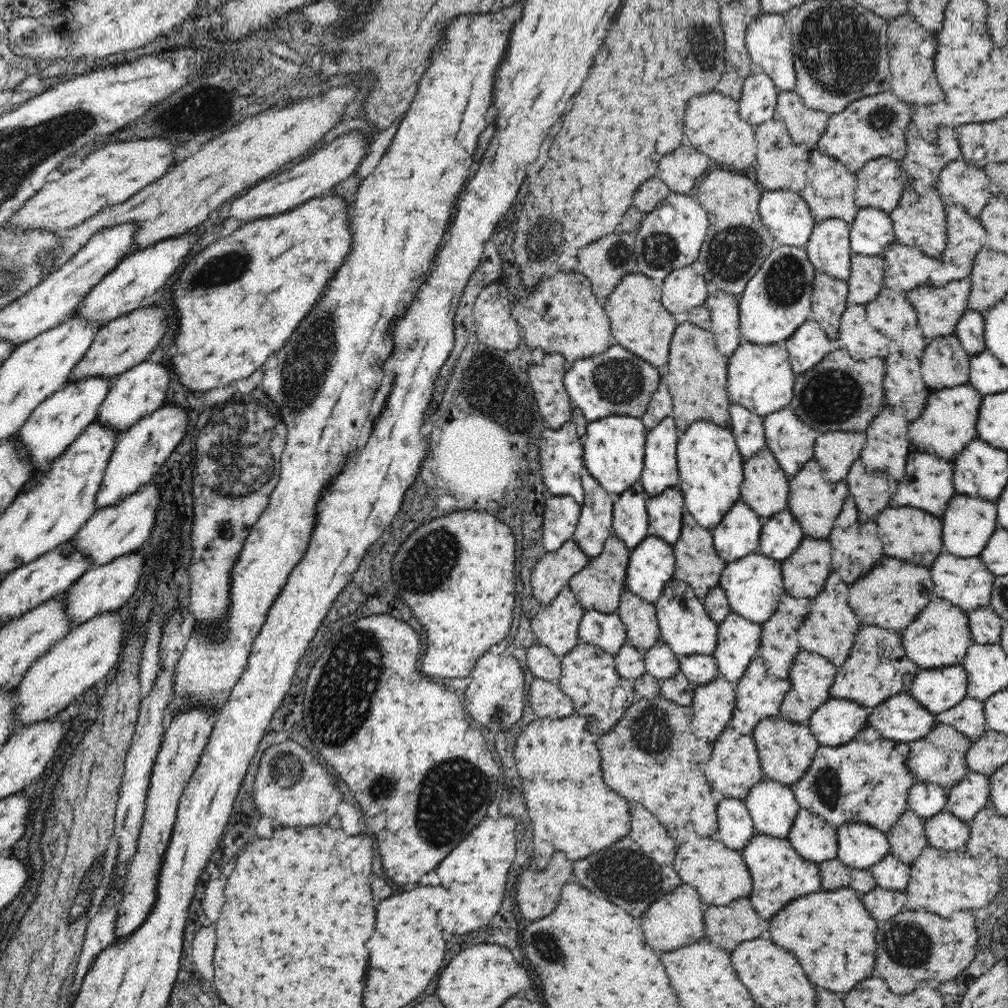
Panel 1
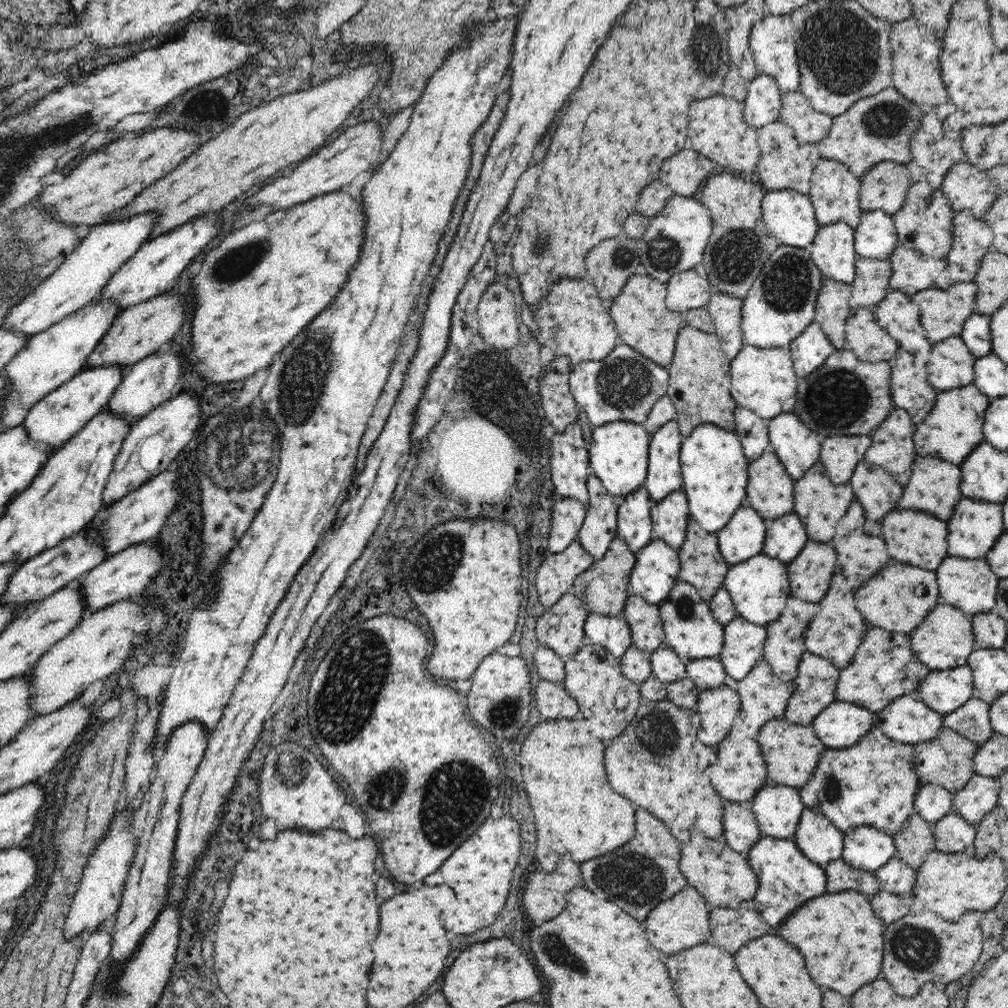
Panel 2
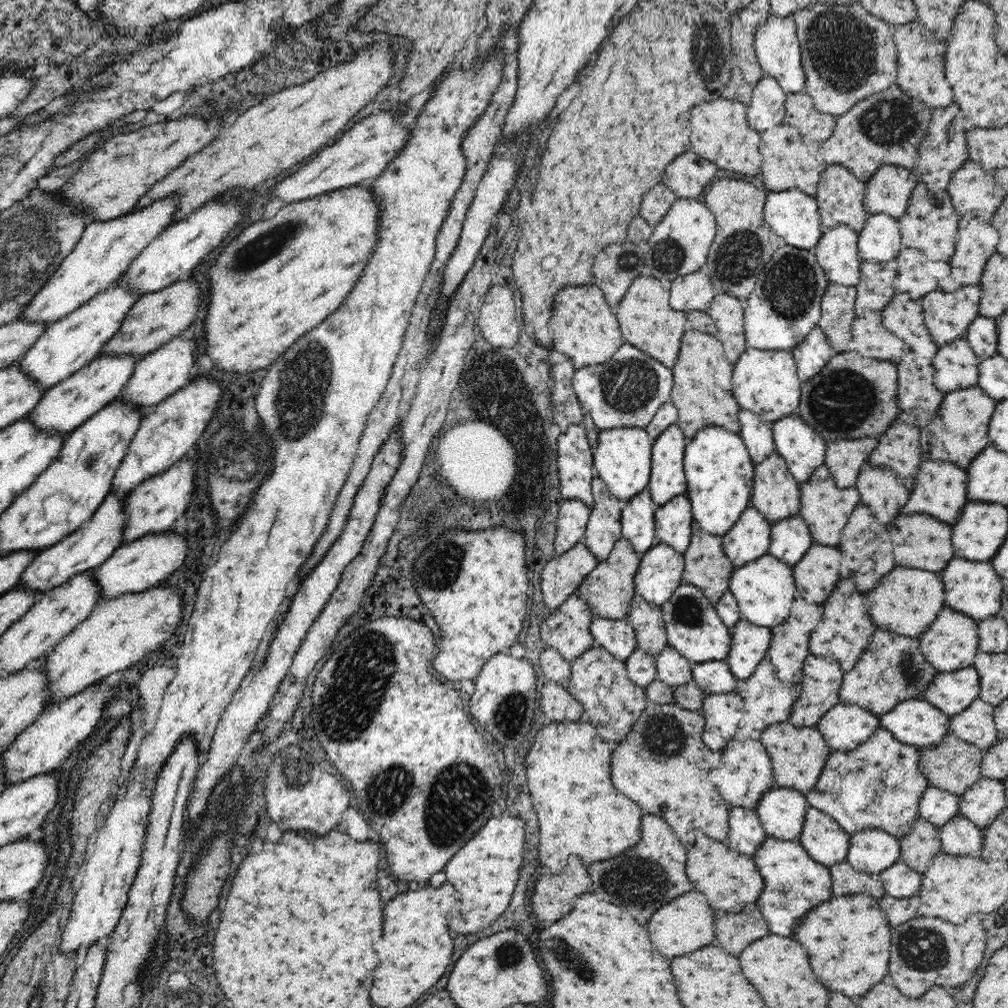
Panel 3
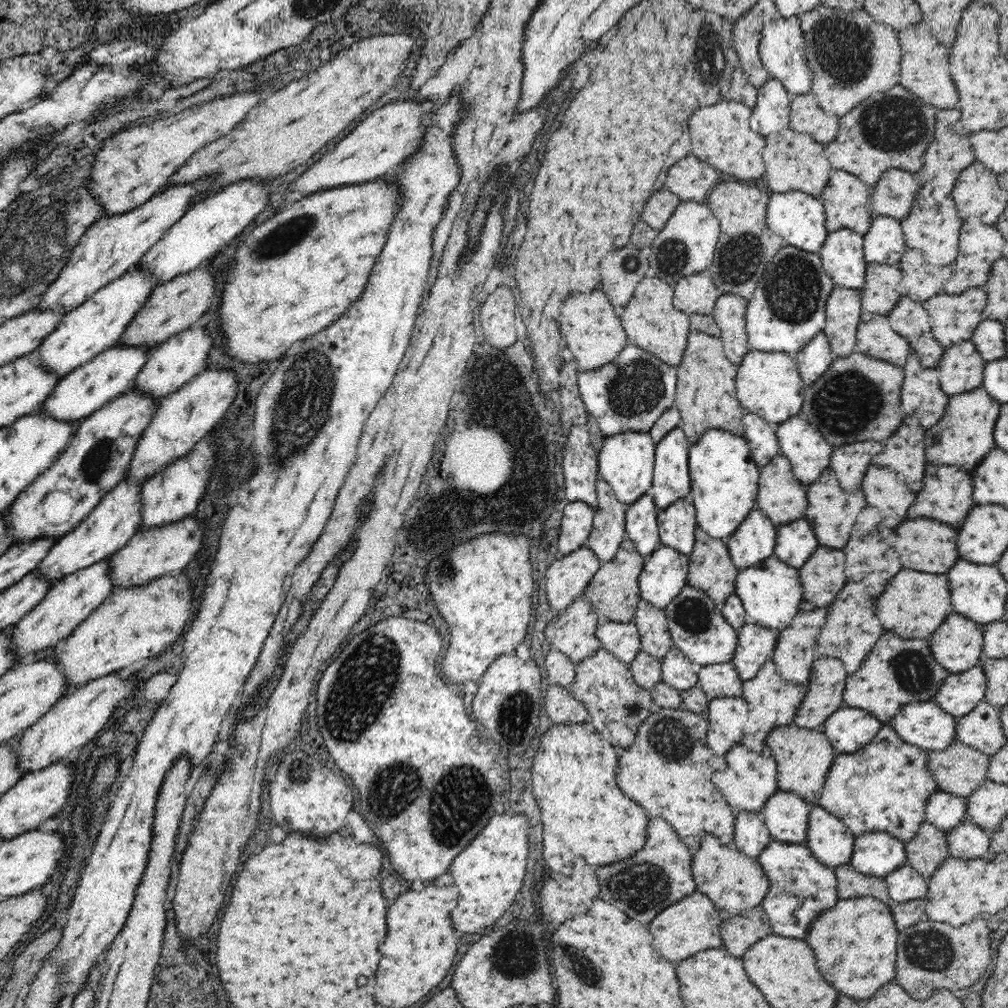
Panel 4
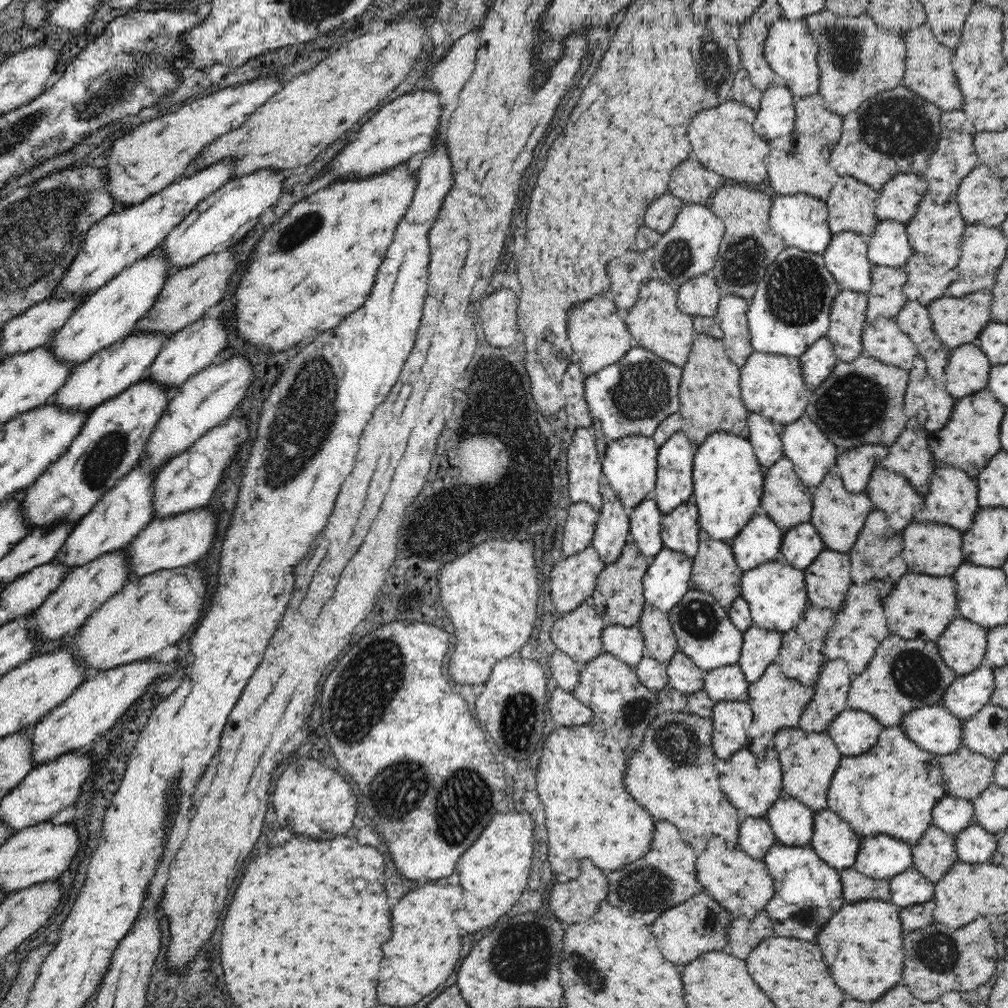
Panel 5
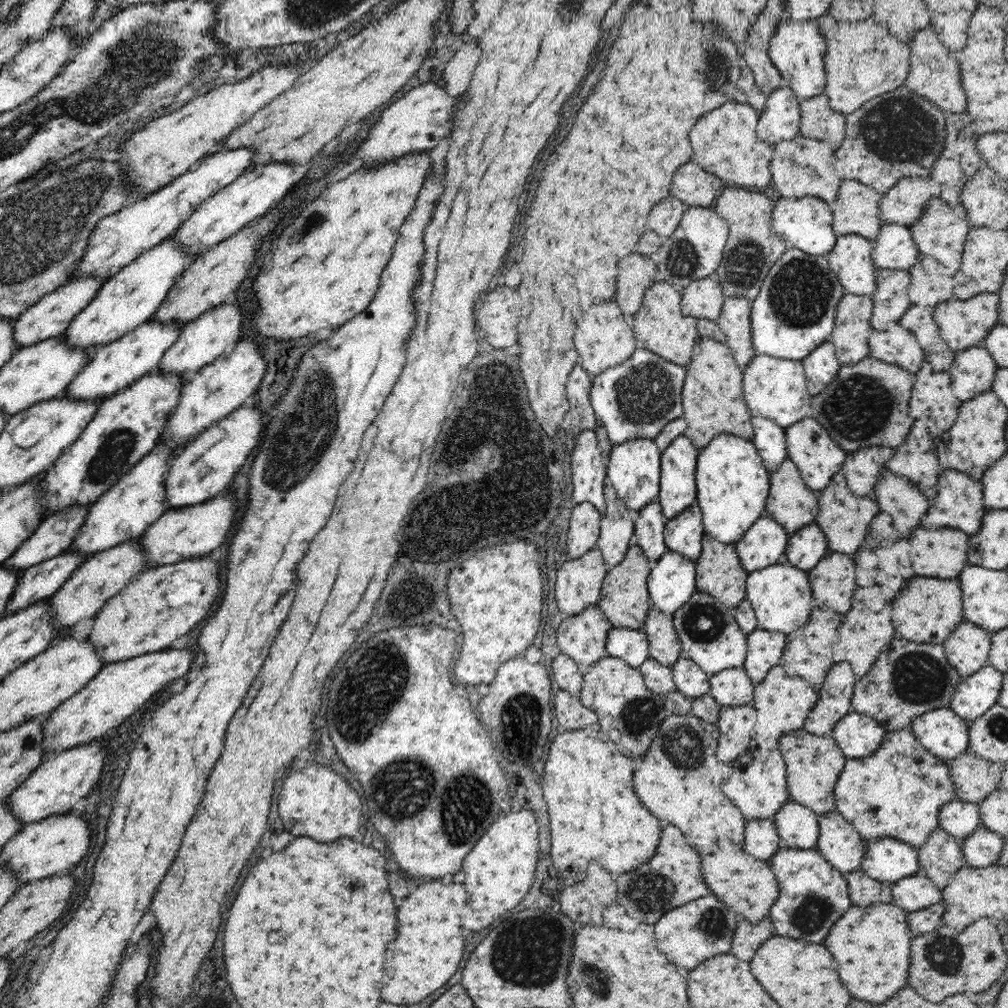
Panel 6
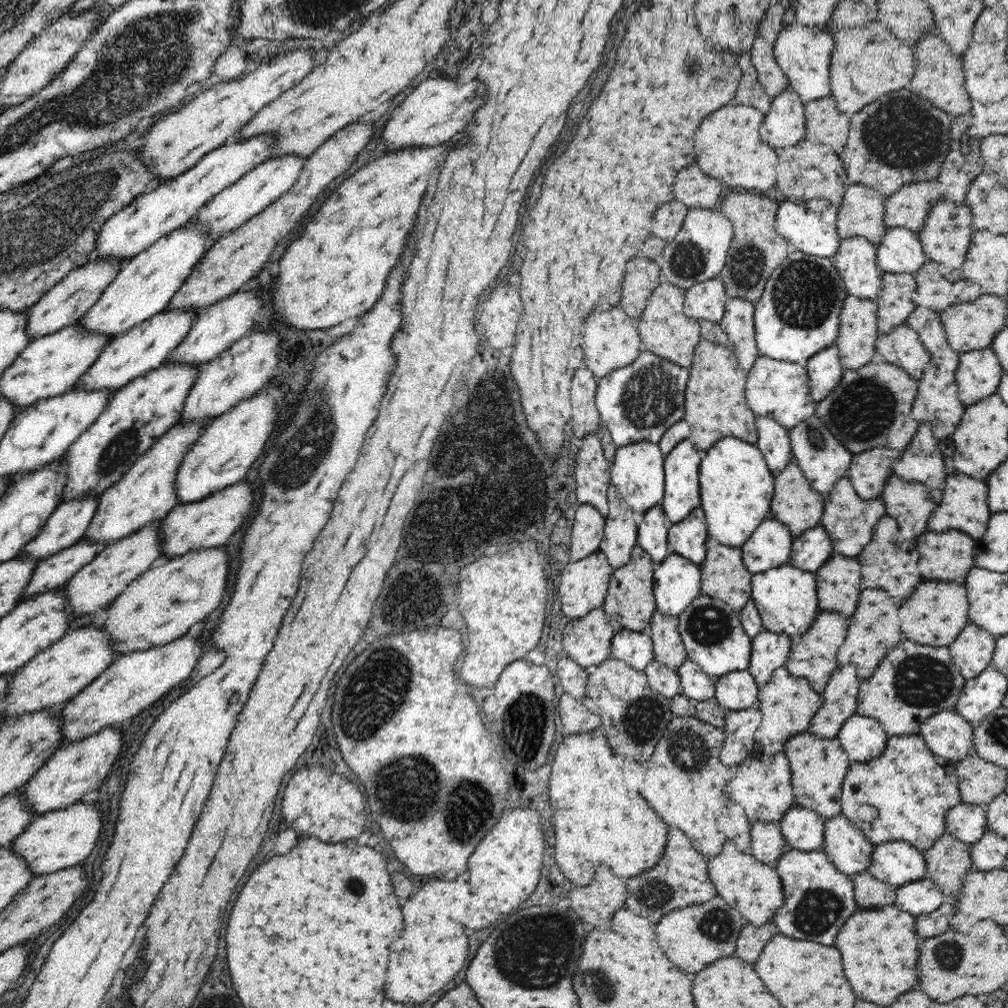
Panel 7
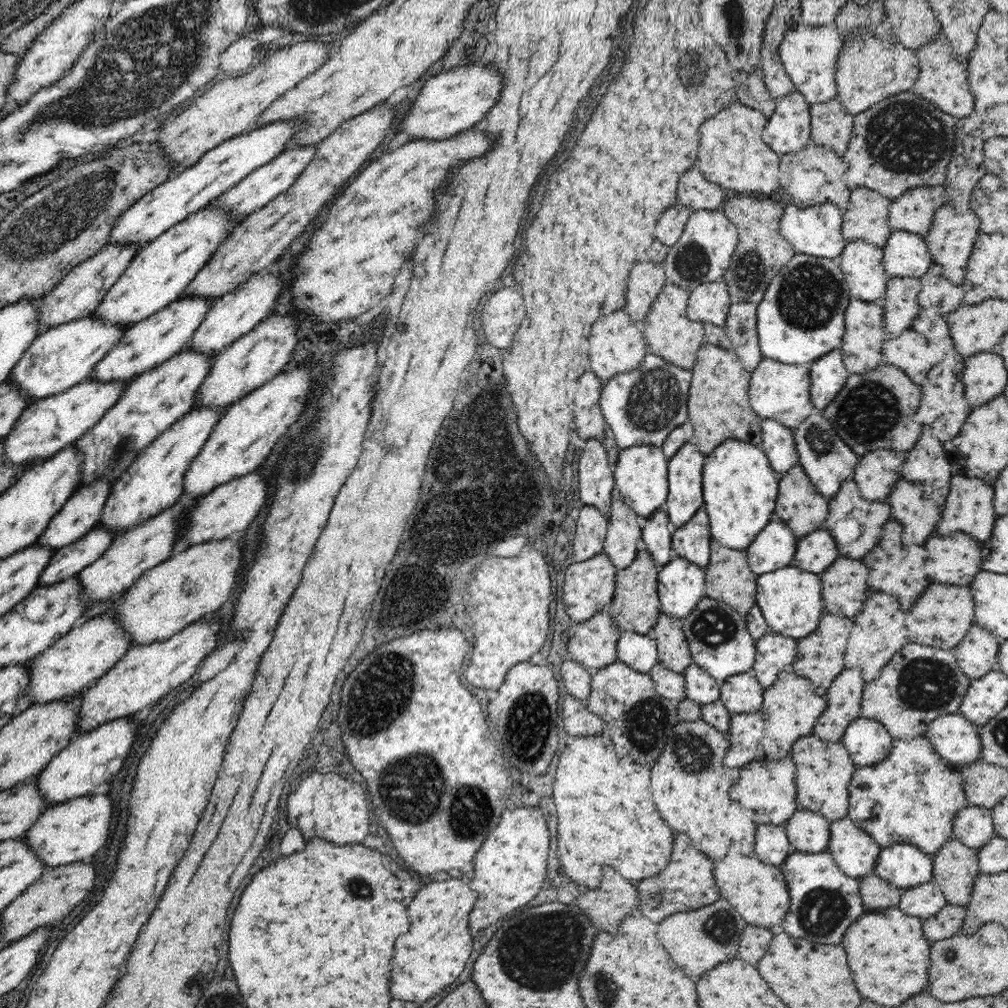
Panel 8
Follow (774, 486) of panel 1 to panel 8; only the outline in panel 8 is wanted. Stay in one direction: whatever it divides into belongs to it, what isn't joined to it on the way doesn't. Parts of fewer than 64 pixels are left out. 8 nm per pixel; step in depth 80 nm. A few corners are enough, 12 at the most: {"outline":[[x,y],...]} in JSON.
{"outline":[[800,464],[780,476],[774,516],[798,539],[824,528],[829,499]]}

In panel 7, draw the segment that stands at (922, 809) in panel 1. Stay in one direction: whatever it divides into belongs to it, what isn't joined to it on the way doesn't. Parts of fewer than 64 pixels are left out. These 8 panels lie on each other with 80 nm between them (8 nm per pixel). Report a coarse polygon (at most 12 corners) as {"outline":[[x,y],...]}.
{"outline":[[957,804],[947,832],[975,845],[989,830],[986,807]]}

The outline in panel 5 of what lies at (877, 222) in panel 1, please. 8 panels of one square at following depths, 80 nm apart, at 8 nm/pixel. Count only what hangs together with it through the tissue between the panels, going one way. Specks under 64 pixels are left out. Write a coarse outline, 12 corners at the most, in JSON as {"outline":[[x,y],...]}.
{"outline":[[882,220],[867,237],[874,265],[904,269],[913,253],[906,224]]}

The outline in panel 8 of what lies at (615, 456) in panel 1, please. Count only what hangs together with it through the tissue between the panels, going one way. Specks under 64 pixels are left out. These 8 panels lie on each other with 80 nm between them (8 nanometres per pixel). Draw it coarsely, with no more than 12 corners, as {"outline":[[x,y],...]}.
{"outline":[[663,448],[620,451],[615,488],[637,515],[664,508]]}

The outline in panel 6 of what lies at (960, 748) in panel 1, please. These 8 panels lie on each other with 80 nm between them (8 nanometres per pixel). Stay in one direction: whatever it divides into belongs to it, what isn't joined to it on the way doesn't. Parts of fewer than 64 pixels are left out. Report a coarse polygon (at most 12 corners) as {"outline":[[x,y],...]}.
{"outline":[[969,750],[947,769],[959,800],[981,803],[1005,768]]}

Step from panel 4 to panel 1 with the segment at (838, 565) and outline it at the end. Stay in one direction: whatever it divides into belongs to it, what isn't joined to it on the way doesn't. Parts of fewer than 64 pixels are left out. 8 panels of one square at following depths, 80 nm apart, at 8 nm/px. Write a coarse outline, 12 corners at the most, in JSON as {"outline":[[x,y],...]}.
{"outline":[[805,536],[781,561],[786,594],[815,599],[836,570],[828,540]]}

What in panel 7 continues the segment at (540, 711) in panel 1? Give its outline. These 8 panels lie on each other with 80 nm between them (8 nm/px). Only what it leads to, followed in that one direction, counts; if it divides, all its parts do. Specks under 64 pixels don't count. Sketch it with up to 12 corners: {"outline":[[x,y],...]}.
{"outline":[[581,699],[558,700],[565,734],[593,731],[601,720]]}

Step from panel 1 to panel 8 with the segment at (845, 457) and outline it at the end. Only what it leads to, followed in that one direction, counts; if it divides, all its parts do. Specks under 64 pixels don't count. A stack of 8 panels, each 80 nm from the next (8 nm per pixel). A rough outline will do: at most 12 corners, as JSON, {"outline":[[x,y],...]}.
{"outline":[[906,451],[859,456],[853,480],[866,500],[885,502]]}

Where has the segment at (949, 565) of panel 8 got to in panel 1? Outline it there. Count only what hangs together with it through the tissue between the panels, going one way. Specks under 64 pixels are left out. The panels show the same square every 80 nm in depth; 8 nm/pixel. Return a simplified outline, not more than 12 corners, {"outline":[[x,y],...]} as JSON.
{"outline":[[888,506],[874,524],[888,557],[930,568],[942,519]]}

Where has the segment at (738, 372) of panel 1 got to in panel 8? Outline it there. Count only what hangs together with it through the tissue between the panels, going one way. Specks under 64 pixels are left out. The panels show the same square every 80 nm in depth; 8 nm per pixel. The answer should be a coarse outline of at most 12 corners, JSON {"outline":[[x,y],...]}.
{"outline":[[763,358],[749,402],[795,430],[815,412],[809,365]]}

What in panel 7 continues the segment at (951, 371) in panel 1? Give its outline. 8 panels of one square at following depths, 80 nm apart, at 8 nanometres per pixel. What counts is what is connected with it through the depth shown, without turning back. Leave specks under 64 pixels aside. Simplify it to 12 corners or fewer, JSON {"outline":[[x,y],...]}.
{"outline":[[992,348],[959,353],[958,398],[997,392],[1004,369]]}

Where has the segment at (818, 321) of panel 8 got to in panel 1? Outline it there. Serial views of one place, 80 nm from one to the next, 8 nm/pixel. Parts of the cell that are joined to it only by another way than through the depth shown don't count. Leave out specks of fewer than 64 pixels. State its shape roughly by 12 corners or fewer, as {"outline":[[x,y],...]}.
{"outline":[[776,245],[739,296],[742,340],[785,348],[810,318],[805,248]]}

